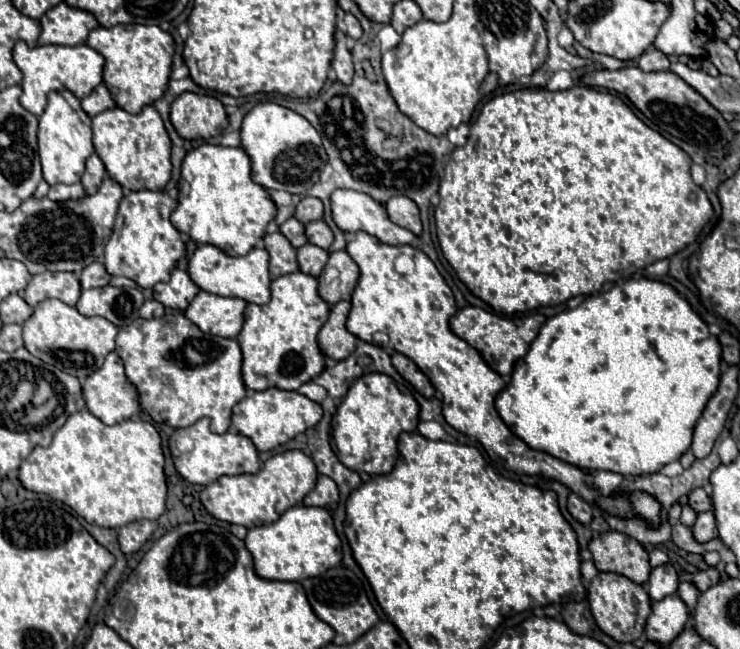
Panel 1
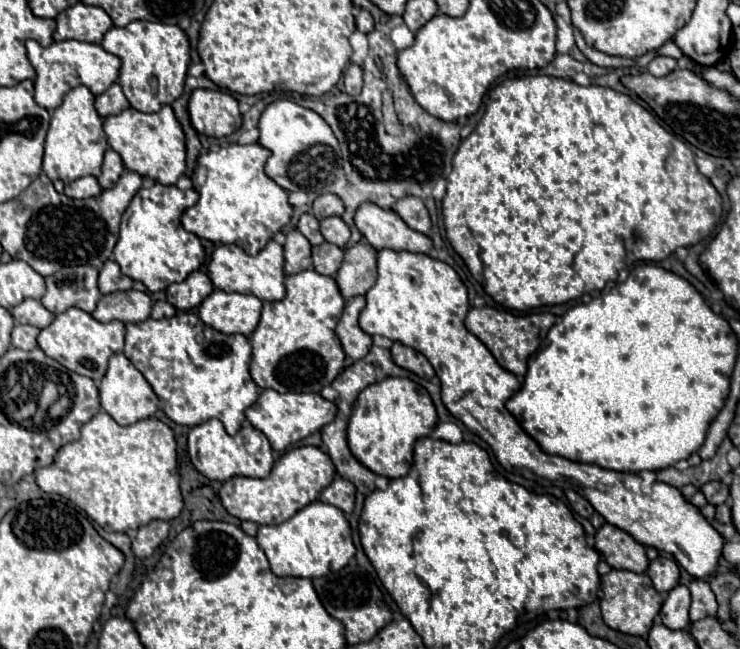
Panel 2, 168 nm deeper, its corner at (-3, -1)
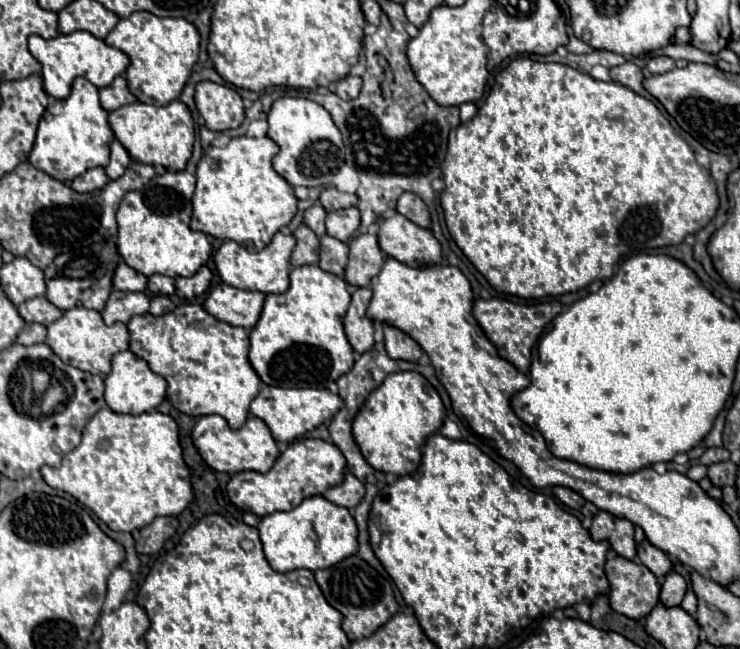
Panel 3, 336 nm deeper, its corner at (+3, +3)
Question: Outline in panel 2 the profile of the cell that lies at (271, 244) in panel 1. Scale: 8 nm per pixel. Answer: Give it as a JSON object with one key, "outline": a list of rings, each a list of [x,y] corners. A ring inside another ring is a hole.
{"outline":[[[298,230],[288,232],[284,244],[284,274],[296,274],[312,268],[310,248],[310,242]]]}

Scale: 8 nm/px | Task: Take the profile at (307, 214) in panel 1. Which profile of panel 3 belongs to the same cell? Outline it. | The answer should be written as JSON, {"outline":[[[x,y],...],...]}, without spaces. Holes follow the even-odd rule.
{"outline":[[[328,186],[320,194],[320,202],[326,208],[326,212],[334,212],[334,210],[340,210],[340,208],[356,206],[358,204],[358,196],[356,194],[346,194],[346,192],[340,192],[334,186]]]}

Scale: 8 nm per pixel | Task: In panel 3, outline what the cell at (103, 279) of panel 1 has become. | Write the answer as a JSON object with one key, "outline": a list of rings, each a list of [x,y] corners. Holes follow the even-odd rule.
{"outline":[[[124,262],[118,264],[114,272],[114,288],[116,290],[126,290],[126,292],[144,292],[148,284],[148,278],[144,274],[138,274]]]}

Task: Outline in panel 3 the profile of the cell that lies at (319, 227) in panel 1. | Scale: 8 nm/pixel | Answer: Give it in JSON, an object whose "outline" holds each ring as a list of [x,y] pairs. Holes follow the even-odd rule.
{"outline":[[[356,206],[330,212],[326,218],[326,230],[330,236],[348,242],[360,226],[360,210]]]}

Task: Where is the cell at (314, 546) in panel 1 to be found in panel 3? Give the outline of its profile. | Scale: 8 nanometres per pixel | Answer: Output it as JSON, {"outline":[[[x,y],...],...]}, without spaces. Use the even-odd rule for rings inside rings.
{"outline":[[[324,496],[304,498],[290,512],[274,512],[264,516],[258,530],[264,544],[264,554],[270,566],[278,572],[288,572],[294,568],[330,568],[342,558],[358,552],[358,528],[352,514],[348,508],[336,506]]]}

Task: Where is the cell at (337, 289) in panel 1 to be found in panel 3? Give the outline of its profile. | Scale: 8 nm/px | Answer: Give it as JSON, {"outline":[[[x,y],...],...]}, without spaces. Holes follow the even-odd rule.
{"outline":[[[362,234],[350,242],[350,260],[346,266],[346,282],[368,286],[370,280],[382,270],[384,254],[376,234]]]}

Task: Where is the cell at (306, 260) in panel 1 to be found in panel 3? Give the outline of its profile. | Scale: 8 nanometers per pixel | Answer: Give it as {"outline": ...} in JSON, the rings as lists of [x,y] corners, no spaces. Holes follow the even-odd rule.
{"outline":[[[322,236],[318,266],[326,272],[336,274],[336,276],[344,276],[346,264],[348,264],[348,244],[340,242],[332,236]]]}

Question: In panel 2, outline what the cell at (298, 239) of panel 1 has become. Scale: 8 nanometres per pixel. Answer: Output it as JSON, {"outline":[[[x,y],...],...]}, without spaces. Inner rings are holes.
{"outline":[[[302,214],[296,228],[298,228],[298,232],[302,232],[302,234],[308,238],[308,242],[310,242],[312,246],[324,242],[324,238],[322,238],[322,234],[320,234],[320,224],[318,224],[318,220],[316,220],[312,214]]]}

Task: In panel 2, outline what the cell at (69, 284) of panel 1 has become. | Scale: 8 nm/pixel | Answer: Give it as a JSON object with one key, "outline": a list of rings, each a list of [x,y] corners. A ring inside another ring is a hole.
{"outline":[[[66,266],[46,278],[46,294],[40,302],[52,314],[60,314],[70,306],[92,312],[102,296],[96,278],[98,270],[92,266]]]}

